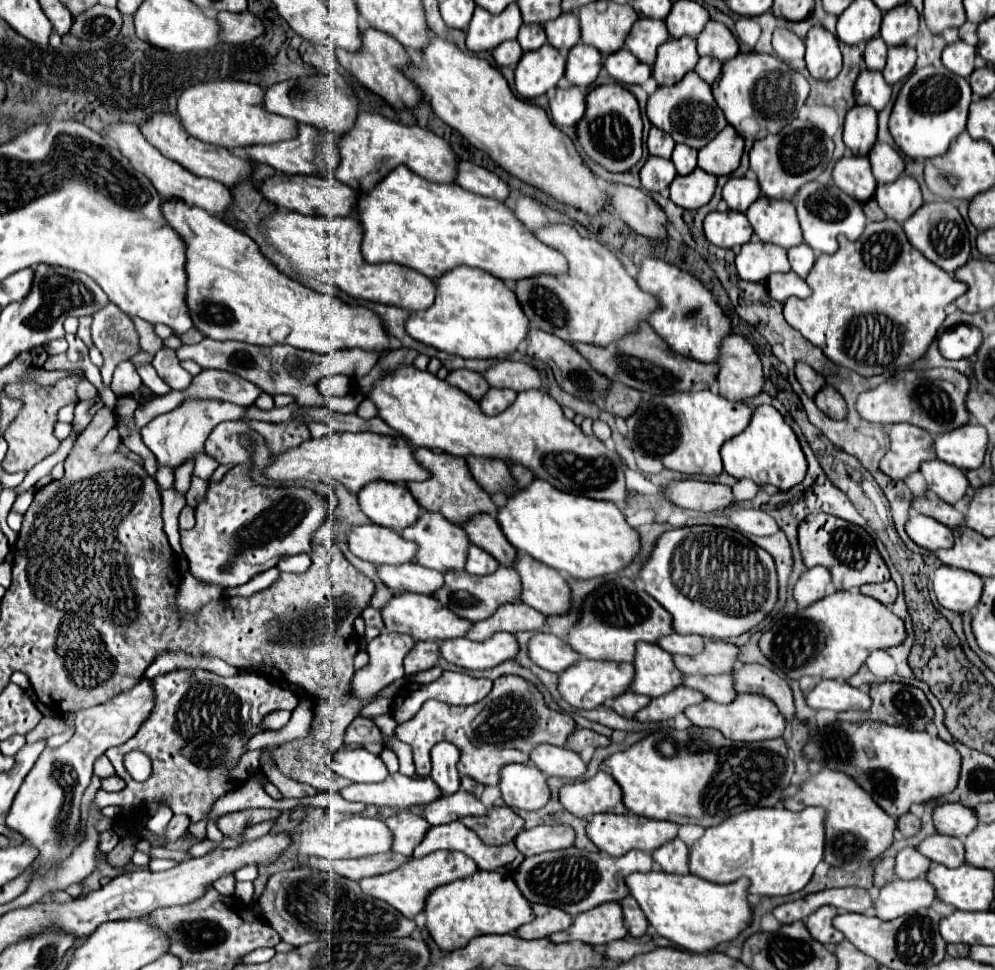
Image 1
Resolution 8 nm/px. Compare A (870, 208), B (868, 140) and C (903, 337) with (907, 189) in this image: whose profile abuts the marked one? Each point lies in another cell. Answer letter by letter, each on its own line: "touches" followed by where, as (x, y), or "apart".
A: touches (880, 207)
B: apart
C: touches (894, 220)

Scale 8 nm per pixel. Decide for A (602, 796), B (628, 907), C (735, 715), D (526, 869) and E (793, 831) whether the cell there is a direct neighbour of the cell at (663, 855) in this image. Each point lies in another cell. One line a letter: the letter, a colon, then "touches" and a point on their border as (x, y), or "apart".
A: apart
B: apart
C: apart
D: touches (652, 859)
E: touches (687, 861)

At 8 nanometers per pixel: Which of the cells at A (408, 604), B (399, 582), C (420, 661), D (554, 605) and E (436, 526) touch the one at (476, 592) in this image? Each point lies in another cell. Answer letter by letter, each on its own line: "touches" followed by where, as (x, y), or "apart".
A: touches (449, 609)
B: touches (440, 586)
C: apart
D: touches (519, 581)
E: touches (453, 570)

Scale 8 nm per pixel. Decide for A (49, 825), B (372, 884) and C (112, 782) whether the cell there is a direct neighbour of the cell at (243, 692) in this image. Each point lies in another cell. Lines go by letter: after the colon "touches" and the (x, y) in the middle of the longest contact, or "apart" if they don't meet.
A: touches (140, 724)
B: apart
C: touches (124, 783)

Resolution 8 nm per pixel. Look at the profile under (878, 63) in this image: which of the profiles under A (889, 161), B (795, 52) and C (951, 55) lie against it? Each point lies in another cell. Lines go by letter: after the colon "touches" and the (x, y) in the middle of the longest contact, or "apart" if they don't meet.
A: apart
B: apart
C: apart

